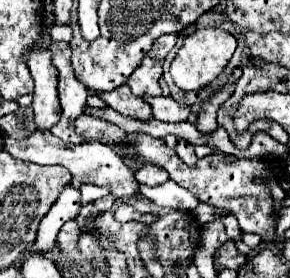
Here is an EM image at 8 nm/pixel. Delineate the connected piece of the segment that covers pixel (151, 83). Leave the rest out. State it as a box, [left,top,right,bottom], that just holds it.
[126,35,176,97]

